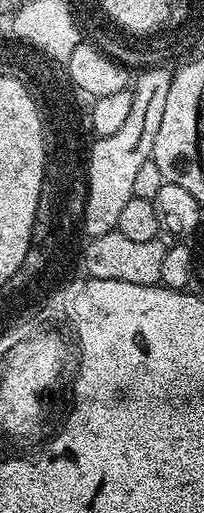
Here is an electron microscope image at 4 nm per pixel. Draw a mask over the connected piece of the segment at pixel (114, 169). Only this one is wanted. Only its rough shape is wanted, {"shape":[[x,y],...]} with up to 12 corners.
{"shape":[[145,66],[118,133],[87,152],[85,236],[115,231],[173,72]]}

